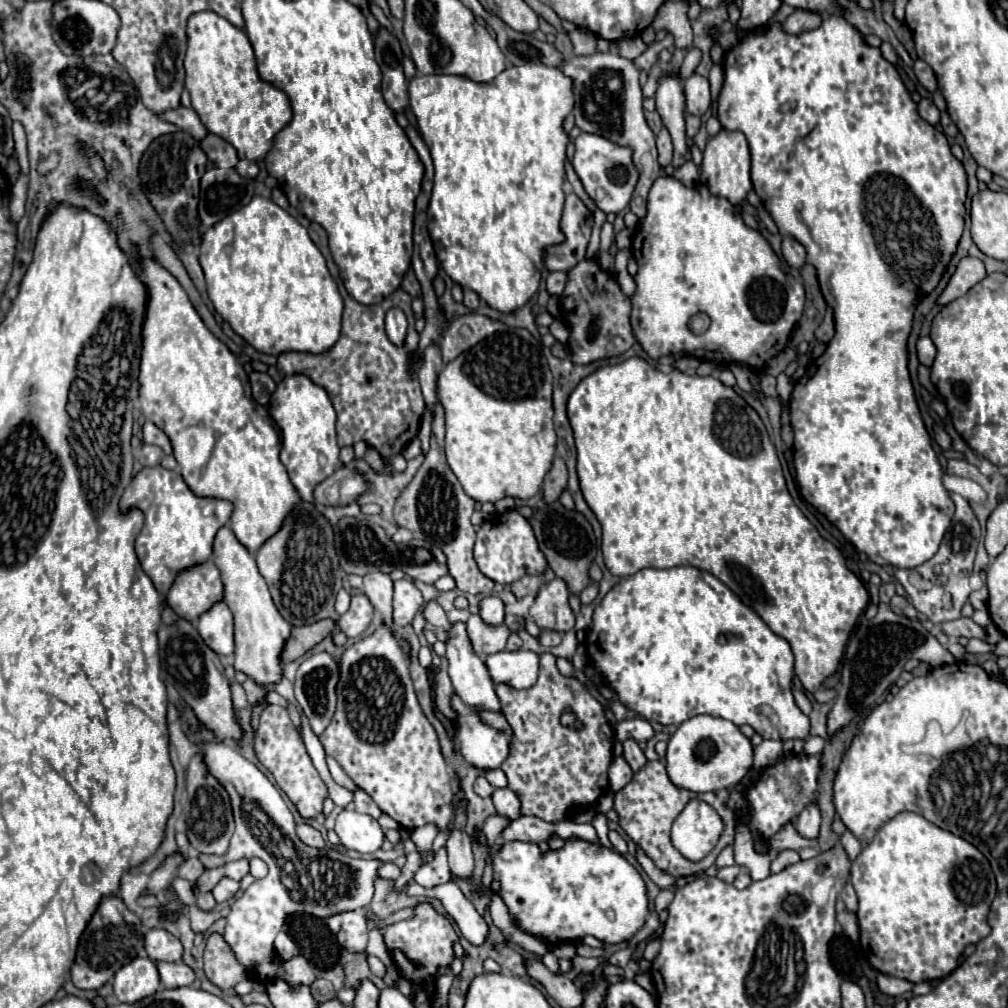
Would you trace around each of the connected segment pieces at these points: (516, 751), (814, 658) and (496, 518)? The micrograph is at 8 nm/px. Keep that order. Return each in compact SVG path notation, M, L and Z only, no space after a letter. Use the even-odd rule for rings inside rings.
M541 654L539 680L535 686L531 686L527 690L515 690L507 684L495 684L495 692L501 702L501 710L513 728L511 754L503 762L501 770L505 772L507 780L509 780L509 788L521 800L521 812L537 816L547 822L563 820L563 818L567 818L567 814L573 816L581 808L595 806L595 802L609 790L607 770L613 760L613 740L615 740L615 732L605 718L605 710L603 710L601 702L595 700L577 678L563 676L557 670L555 662L557 662L557 658L553 654ZM563 710L573 710L575 716L583 722L583 728L571 730L571 728L561 726L559 718L561 718Z
M627 358L619 364L607 364L597 368L593 374L583 378L577 388L571 392L567 400L567 416L575 434L577 446L577 474L581 492L595 512L597 520L603 526L603 558L605 566L615 576L631 576L641 568L673 568L673 566L695 566L699 570L707 570L717 576L723 584L727 584L749 608L753 608L763 622L779 636L783 636L795 654L795 674L801 678L803 688L807 692L815 692L827 676L835 672L844 658L849 634L869 604L869 594L863 582L845 566L841 552L827 540L819 536L815 526L803 516L803 512L795 506L793 498L785 488L785 478L781 472L781 464L775 454L775 446L771 444L767 430L755 410L729 386L713 376L697 376L685 374L673 368L671 374L663 374L653 368L643 358Z
M515 510L505 514L493 514L481 524L477 532L477 542L475 542L475 560L479 564L479 570L487 578L503 586L519 580L525 574L545 572L547 568L547 560L537 546L531 524Z

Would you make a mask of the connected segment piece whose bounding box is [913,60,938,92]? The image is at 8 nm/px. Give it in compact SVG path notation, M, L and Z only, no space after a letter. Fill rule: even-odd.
M917 60L915 66L913 66L913 70L915 70L917 80L919 80L929 92L935 92L937 90L937 80L935 80L935 74L933 74L933 70L931 70L929 64L925 64L923 60Z

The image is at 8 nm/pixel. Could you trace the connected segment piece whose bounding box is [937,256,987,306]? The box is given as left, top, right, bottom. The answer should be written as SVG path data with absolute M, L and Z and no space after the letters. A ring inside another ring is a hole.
M973 256L961 258L953 276L951 276L951 280L949 280L949 284L947 284L947 288L937 298L937 304L945 306L945 304L953 302L955 298L963 296L971 286L975 286L985 276L987 276L985 264L979 258L973 258Z

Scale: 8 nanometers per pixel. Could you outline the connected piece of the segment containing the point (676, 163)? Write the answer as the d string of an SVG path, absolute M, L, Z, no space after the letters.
M663 76L655 94L657 110L663 118L663 124L667 126L675 156L673 156L673 168L679 168L685 164L687 154L687 136L685 136L685 96L683 96L683 84L677 80L677 76Z

